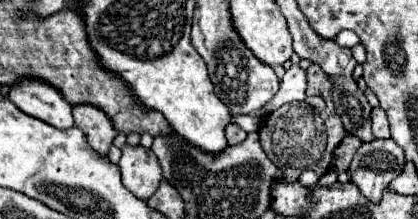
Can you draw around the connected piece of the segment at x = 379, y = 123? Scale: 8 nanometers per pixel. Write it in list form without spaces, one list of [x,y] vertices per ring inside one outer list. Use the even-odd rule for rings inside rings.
[[[374,107],[374,109],[372,109],[372,131],[374,131],[374,137],[376,137],[376,139],[380,139],[380,137],[388,139],[388,137],[390,137],[386,113],[384,113],[380,107]]]

